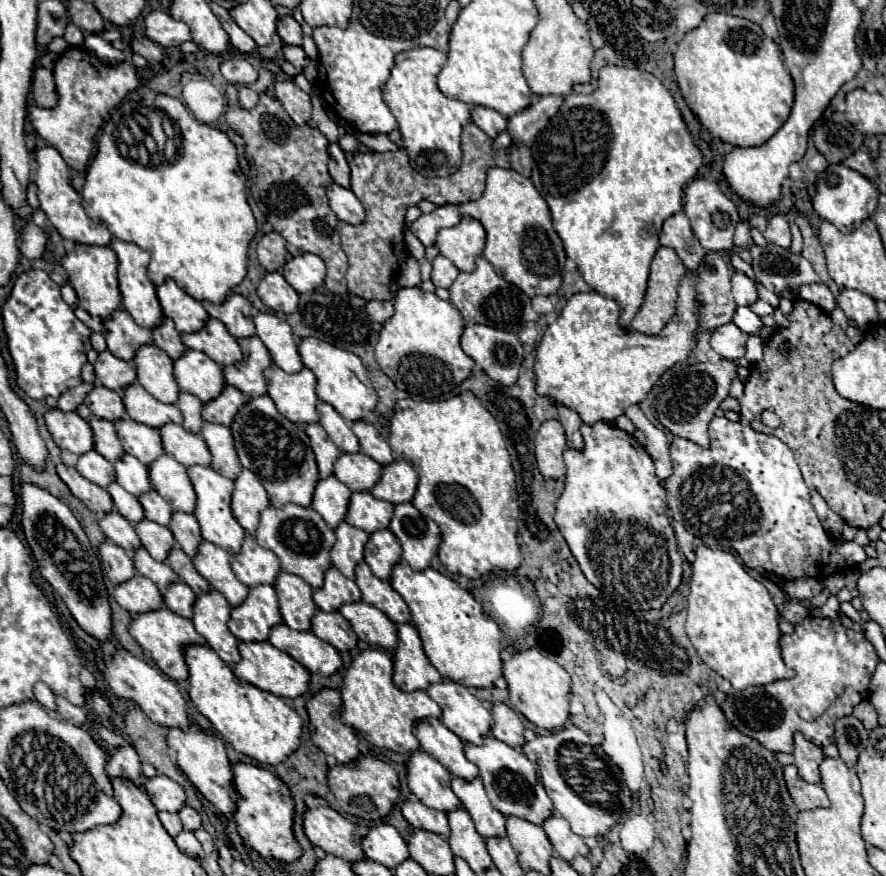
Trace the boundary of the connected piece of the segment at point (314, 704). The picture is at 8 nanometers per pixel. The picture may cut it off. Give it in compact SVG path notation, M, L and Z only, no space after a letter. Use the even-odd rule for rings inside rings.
M322 689L306 703L310 715L310 735L316 747L332 755L340 765L352 763L360 757L358 735L342 723L342 697L334 689Z

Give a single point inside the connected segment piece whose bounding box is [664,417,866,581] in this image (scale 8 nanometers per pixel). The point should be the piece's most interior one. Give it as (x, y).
(746, 493)

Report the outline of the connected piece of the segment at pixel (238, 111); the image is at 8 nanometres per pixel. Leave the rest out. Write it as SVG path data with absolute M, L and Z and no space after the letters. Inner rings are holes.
M236 85L226 87L226 97L226 121L244 139L246 159L250 163L250 193L256 205L266 215L272 229L286 239L286 247L292 255L314 253L324 259L328 267L324 285L330 293L348 293L344 279L348 259L340 247L336 231L338 219L326 197L326 189L332 185L332 177L328 173L328 139L320 133L320 129L296 125L284 107L266 93L260 95L258 105L252 109L238 107Z

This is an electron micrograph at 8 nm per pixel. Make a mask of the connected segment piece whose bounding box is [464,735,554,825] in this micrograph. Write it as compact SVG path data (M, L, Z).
M488 735L484 739L484 745L466 743L464 749L466 749L468 761L472 761L480 769L480 779L484 783L484 789L494 809L498 809L506 817L514 815L538 825L550 819L550 815L554 813L554 805L546 795L546 789L540 785L538 765L532 763L522 751L512 749L510 745L494 739L494 735Z

